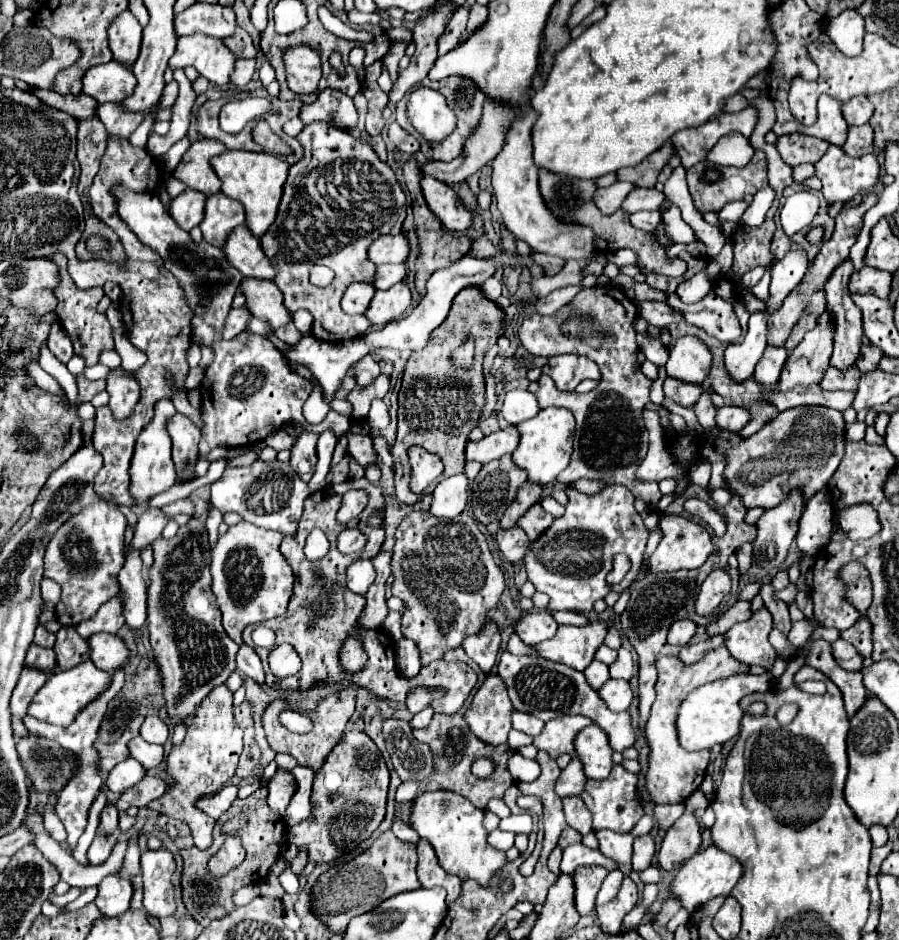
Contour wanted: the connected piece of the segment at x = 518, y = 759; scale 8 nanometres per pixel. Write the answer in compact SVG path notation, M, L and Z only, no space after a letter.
M515 752L507 760L507 768L515 778L515 782L533 782L539 776L539 764L535 760L523 758L519 752Z

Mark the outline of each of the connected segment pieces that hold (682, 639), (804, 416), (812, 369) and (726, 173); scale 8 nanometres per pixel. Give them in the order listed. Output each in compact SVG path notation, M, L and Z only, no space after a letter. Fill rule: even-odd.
M691 620L673 622L673 626L669 630L669 636L667 636L667 644L671 644L671 646L687 646L689 640L693 638L693 634L695 634L695 628L697 628L697 624L691 622Z
M801 406L781 412L749 438L719 430L719 436L729 442L729 456L723 450L723 444L715 442L717 452L721 452L727 462L723 480L743 500L745 508L773 508L777 502L783 502L793 488L801 488L807 502L815 492L827 486L843 458L843 426L843 414L839 410Z
M827 312L819 316L815 330L807 332L803 342L789 352L789 358L781 370L777 384L779 392L787 392L797 384L819 384L829 368L829 358L833 350L833 322Z
M757 150L755 156L751 158L751 162L745 168L723 168L717 164L695 164L693 168L687 170L687 184L689 184L689 192L691 198L695 202L695 208L701 214L707 212L719 212L727 202L733 200L743 200L747 194L761 190L763 186L767 186L767 158L763 150ZM703 178L717 178L717 180L703 180Z

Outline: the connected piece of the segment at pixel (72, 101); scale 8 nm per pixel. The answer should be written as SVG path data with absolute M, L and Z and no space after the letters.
M35 88L33 94L37 98L41 98L47 106L57 108L57 110L63 110L63 112L75 116L75 118L91 118L91 116L95 116L95 108L99 106L89 96L83 96L83 98L75 98L71 94L61 96L61 94L53 92L53 90L39 90L39 88Z

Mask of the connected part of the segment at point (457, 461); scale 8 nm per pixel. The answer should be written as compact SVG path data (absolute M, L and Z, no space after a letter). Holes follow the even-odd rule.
M479 288L461 290L451 306L445 322L433 330L425 350L417 350L409 356L403 372L403 386L399 390L399 430L397 442L391 448L395 458L395 496L403 504L415 504L421 496L409 490L409 446L423 446L431 454L441 456L445 464L443 476L453 476L463 472L465 464L465 444L473 426L479 424L481 410L485 406L485 378L483 378L483 356L497 342L499 326L503 320L503 310L487 300ZM465 338L475 338L475 362L469 370L453 370L449 362L453 350L465 342Z

